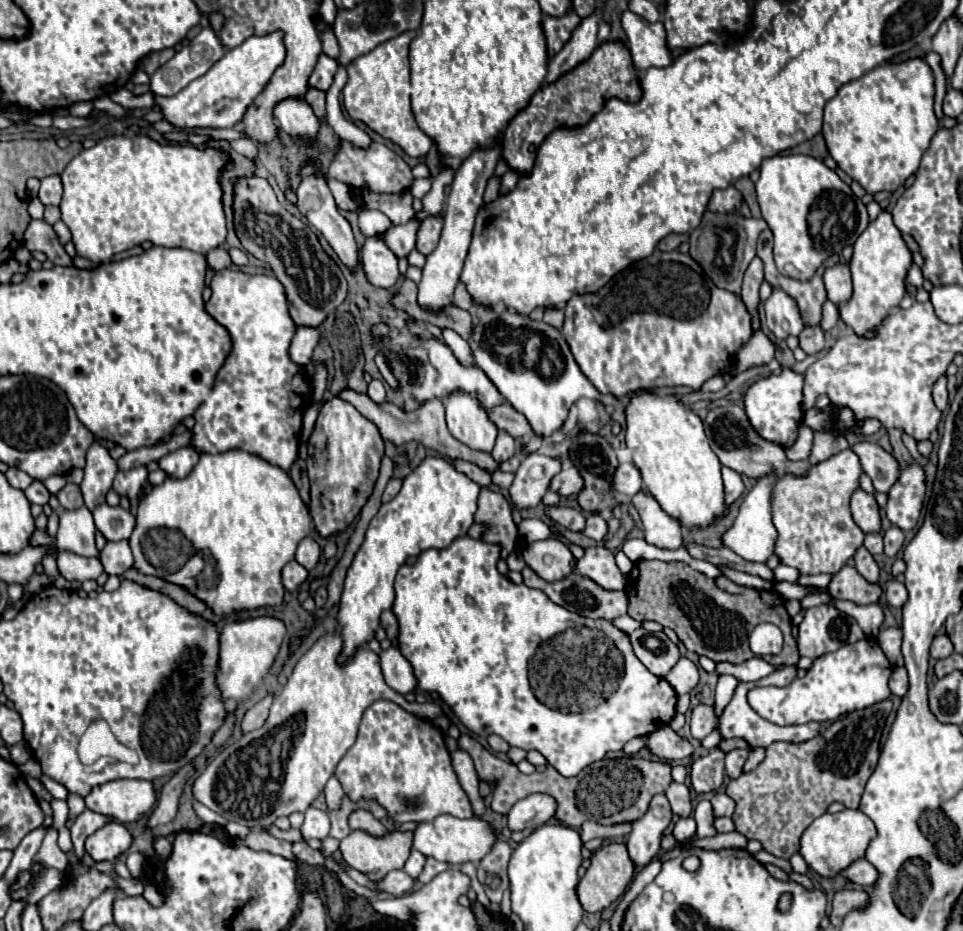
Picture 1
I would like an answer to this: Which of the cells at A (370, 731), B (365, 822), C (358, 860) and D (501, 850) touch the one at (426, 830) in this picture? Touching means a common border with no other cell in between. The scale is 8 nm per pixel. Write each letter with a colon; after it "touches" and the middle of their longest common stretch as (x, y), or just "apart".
A: touches (450, 815)
B: apart
C: touches (412, 840)
D: touches (489, 851)

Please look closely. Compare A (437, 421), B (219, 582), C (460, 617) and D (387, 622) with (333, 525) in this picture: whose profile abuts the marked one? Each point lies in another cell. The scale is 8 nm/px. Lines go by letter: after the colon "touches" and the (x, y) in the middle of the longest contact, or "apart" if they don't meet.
A: touches (363, 415)
B: touches (311, 517)
C: apart
D: apart

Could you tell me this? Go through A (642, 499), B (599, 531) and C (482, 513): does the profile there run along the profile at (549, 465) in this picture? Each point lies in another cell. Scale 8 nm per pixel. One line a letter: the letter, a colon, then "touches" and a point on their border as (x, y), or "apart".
A: apart
B: apart
C: touches (512, 514)

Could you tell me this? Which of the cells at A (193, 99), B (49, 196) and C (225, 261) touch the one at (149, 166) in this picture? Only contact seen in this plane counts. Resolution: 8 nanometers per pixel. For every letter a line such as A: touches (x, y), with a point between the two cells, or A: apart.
A: apart
B: touches (62, 189)
C: touches (212, 249)

